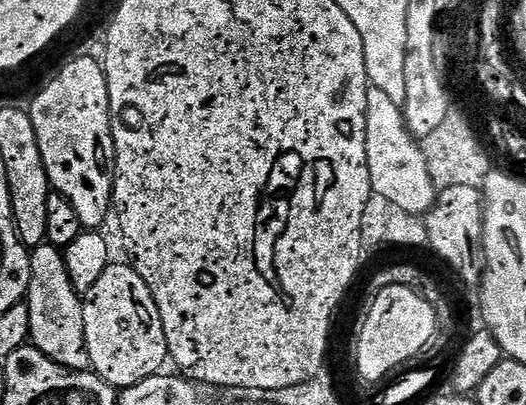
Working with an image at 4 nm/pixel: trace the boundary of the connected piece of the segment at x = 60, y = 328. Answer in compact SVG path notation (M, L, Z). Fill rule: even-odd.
M47 244L35 247L30 254L30 270L32 275L26 278L26 305L30 318L30 332L28 333L31 345L37 346L42 353L50 360L54 360L60 366L65 366L67 370L89 369L88 349L84 339L84 325L82 324L82 305L81 295L72 286L72 281L68 276L68 269L64 264L64 255L57 247Z

